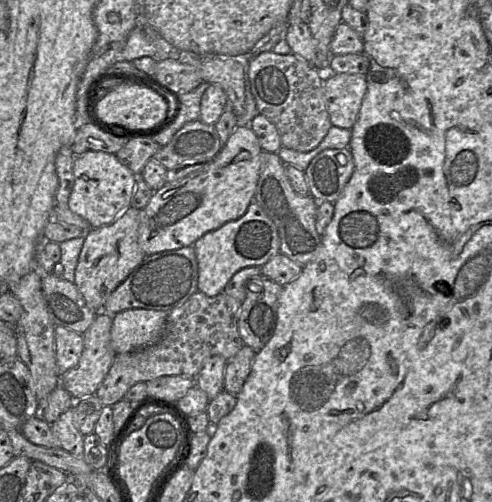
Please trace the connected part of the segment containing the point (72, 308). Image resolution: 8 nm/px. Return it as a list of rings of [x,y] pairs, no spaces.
[[[42,274],[42,293],[51,321],[55,326],[62,326],[83,334],[93,323],[96,312],[88,307],[82,293],[74,282],[69,282],[62,275]]]

